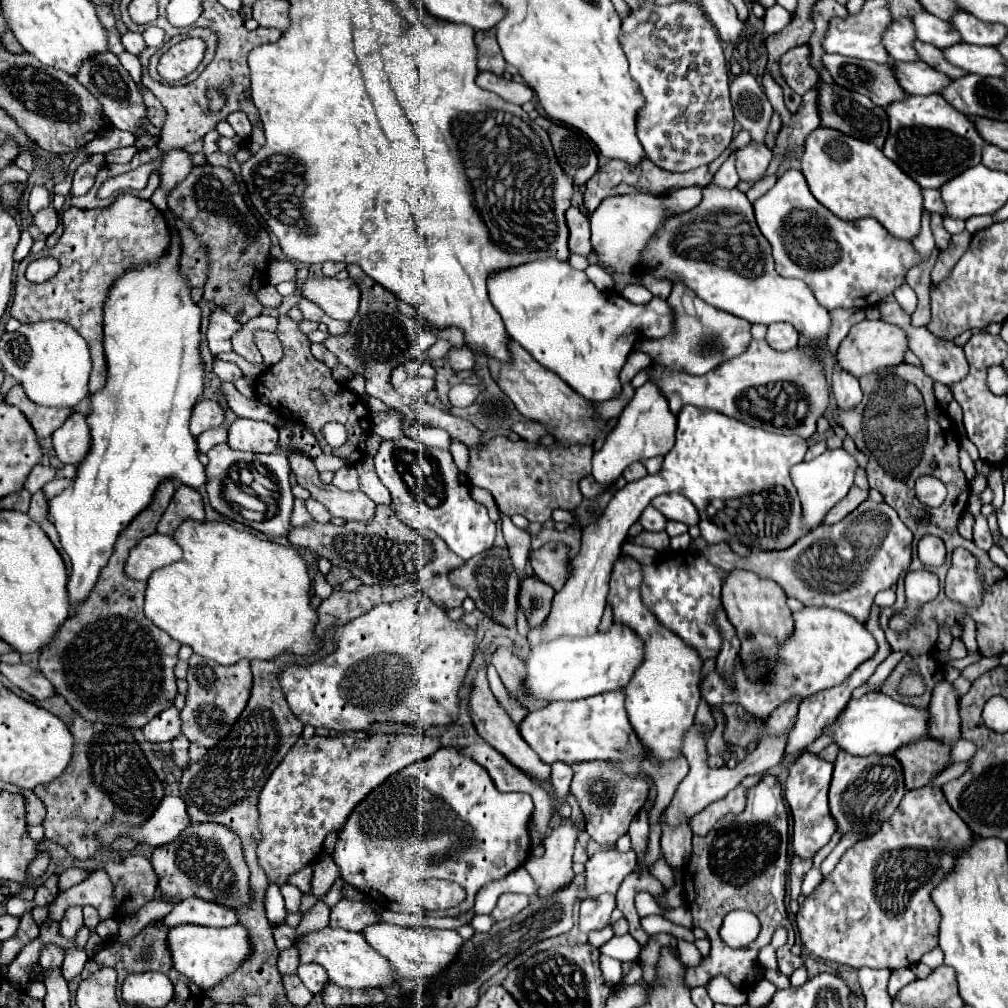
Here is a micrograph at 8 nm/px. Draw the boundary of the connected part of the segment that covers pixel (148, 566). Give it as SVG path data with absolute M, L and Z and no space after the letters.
M156 532L140 540L140 544L130 550L130 556L126 560L126 574L134 580L148 580L154 570L180 560L180 556L182 550L176 540L172 536Z

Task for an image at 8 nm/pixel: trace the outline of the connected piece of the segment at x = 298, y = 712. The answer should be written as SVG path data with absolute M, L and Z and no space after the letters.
M406 596L400 602L380 604L364 616L334 628L338 650L324 660L300 668L286 666L280 678L282 690L294 716L314 728L330 728L338 732L368 730L376 722L412 724L418 728L452 726L458 720L460 698L458 692L464 676L474 660L478 638L476 630L464 622L454 622L428 596Z

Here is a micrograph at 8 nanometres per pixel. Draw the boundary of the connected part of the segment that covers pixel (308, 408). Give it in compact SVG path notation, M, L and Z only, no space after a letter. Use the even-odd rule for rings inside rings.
M280 316L278 318L278 330L276 330L276 336L278 340L284 344L284 360L278 362L276 366L270 366L268 370L264 370L258 378L256 378L256 384L254 384L254 392L256 392L256 400L274 408L279 415L283 414L289 417L291 416L302 423L306 424L320 448L324 450L324 454L332 454L334 448L330 448L322 436L322 426L326 422L340 422L346 426L348 430L348 442L346 442L346 462L348 464L356 464L362 460L364 456L364 442L366 442L366 436L370 432L370 412L366 408L366 404L344 384L336 382L330 374L330 370L312 356L310 352L310 340L306 338L306 334L300 332L298 328L298 322L294 322L290 316ZM312 390L318 390L324 394L324 402L314 402L310 398L310 392Z

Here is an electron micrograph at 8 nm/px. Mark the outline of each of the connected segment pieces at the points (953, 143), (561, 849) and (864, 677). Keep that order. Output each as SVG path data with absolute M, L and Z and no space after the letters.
M908 94L906 100L890 104L886 112L890 132L882 152L922 188L942 188L954 176L980 164L982 148L986 144L984 138L976 132L972 118L952 108L952 104L948 104L942 96Z
M572 822L554 828L554 832L544 840L544 856L530 856L522 866L538 884L536 896L546 898L554 892L566 888L574 880L572 854L580 828Z
M870 610L870 616L868 616L868 620L866 620L866 628L868 628L868 632L870 632L870 634L876 638L876 642L878 642L878 652L876 652L876 656L870 658L870 660L866 660L864 664L860 664L860 668L856 668L856 672L852 672L852 676L850 676L844 684L840 684L838 688L822 690L822 692L816 692L816 694L812 694L812 696L808 696L808 698L802 700L800 712L798 712L798 720L796 720L794 728L792 728L790 734L788 734L786 754L790 754L790 756L800 756L800 754L804 754L806 748L822 734L822 730L824 730L826 726L830 726L830 724L840 716L840 712L842 712L842 708L848 704L852 692L854 692L858 686L862 686L864 682L868 682L868 678L874 674L876 666L878 666L882 660L886 660L886 656L892 652L892 648L890 648L886 636L884 636L884 630L880 628L878 618L872 618L872 610Z

